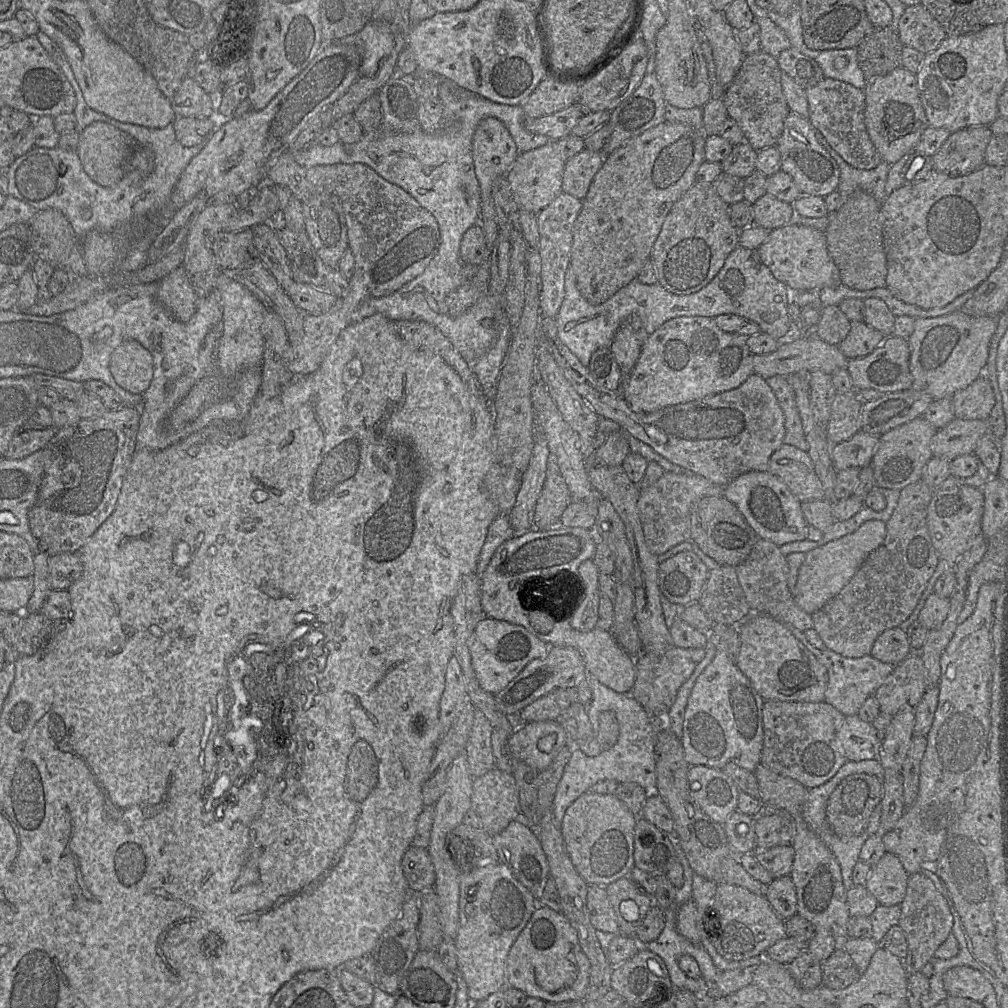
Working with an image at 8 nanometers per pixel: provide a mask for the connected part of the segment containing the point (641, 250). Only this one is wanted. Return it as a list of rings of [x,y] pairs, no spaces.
[[[664,121],[640,135],[629,139],[619,148],[606,156],[601,169],[594,176],[587,195],[582,199],[582,208],[573,225],[573,242],[570,251],[570,267],[572,268],[576,285],[582,296],[592,305],[599,305],[612,297],[621,288],[636,279],[641,269],[650,260],[653,245],[660,233],[662,224],[675,202],[695,184],[695,176],[700,165],[705,161],[705,141],[708,137],[704,127],[696,128],[684,123]]]

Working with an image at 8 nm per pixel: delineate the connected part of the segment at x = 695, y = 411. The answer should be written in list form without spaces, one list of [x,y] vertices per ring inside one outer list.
[[[542,318],[540,334],[547,340],[547,349],[561,368],[565,378],[575,391],[599,416],[620,425],[628,436],[649,445],[655,453],[672,464],[701,475],[720,486],[726,486],[739,475],[749,471],[767,471],[771,455],[784,444],[785,415],[767,379],[752,373],[739,387],[702,399],[667,406],[652,413],[636,413],[620,393],[600,388],[588,368],[561,342],[557,332],[556,318]]]

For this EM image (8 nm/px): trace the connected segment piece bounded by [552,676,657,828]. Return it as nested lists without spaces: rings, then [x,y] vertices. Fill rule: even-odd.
[[[592,676],[587,677],[587,683],[592,691],[592,700],[587,705],[587,713],[594,736],[599,731],[598,716],[602,711],[614,712],[619,725],[619,735],[611,748],[602,750],[600,754],[593,757],[587,756],[579,748],[572,745],[571,756],[557,784],[552,803],[553,823],[556,828],[561,828],[568,807],[600,780],[612,779],[618,783],[635,782],[645,789],[647,797],[648,793],[656,793],[655,743],[657,723],[654,716],[649,714],[629,693],[616,692]]]

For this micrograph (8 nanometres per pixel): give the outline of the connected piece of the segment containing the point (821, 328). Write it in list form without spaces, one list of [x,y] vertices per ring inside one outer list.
[[[837,305],[823,306],[817,323],[817,336],[821,340],[839,345],[849,334],[852,321]]]

